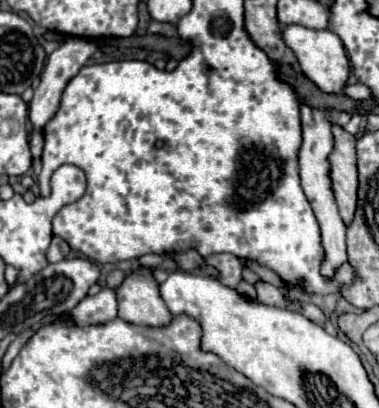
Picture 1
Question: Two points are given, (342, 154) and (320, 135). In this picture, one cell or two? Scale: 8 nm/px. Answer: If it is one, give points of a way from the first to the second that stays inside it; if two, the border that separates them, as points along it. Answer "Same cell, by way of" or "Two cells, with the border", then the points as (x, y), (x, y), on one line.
Two cells, with the border (332, 123), (331, 132), (333, 133), (334, 146), (327, 160), (329, 161), (331, 188), (333, 189), (338, 209)

